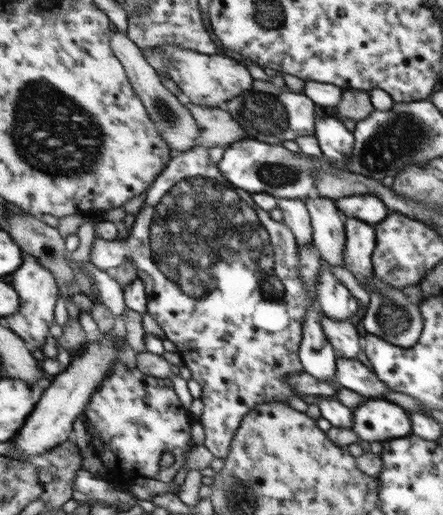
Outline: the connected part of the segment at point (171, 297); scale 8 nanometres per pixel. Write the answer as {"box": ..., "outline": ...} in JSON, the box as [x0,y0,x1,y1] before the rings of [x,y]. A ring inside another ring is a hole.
{"box":[90,146,311,459],"outline":[[[194,146],[189,151],[178,152],[172,155],[171,160],[168,161],[167,168],[155,178],[154,184],[145,193],[145,204],[137,214],[129,236],[116,243],[96,237],[91,244],[90,262],[103,272],[114,267],[120,269],[122,265],[126,265],[128,262],[131,262],[135,267],[137,278],[139,278],[145,287],[147,297],[146,313],[156,319],[158,325],[166,333],[166,339],[172,341],[177,346],[177,353],[184,360],[185,366],[190,369],[192,379],[202,386],[202,396],[199,400],[203,403],[204,409],[198,421],[203,425],[205,430],[204,444],[216,458],[225,459],[228,453],[231,452],[231,444],[236,432],[242,428],[242,422],[252,409],[268,403],[283,403],[288,405],[290,398],[305,398],[301,394],[296,394],[297,390],[284,379],[284,376],[292,376],[292,374],[304,372],[303,363],[300,362],[299,358],[299,346],[303,342],[304,316],[308,314],[308,307],[311,305],[307,298],[305,285],[299,277],[298,244],[291,227],[286,226],[284,222],[272,220],[270,213],[262,212],[260,206],[256,204],[252,191],[246,192],[236,188],[232,182],[228,182],[228,179],[217,164],[210,164],[208,162],[208,151],[210,151],[210,148]],[[210,266],[213,266],[211,274],[216,284],[216,289],[212,294],[208,294],[208,280],[206,280],[208,274],[210,274]]]}

